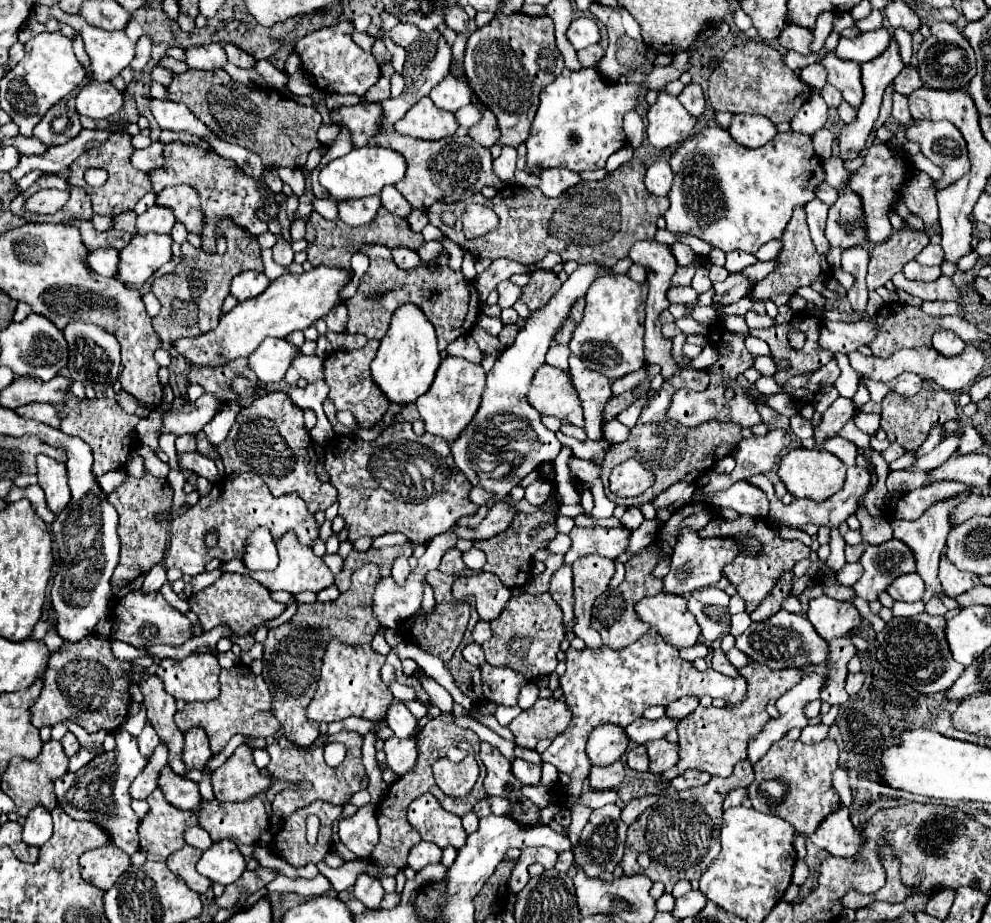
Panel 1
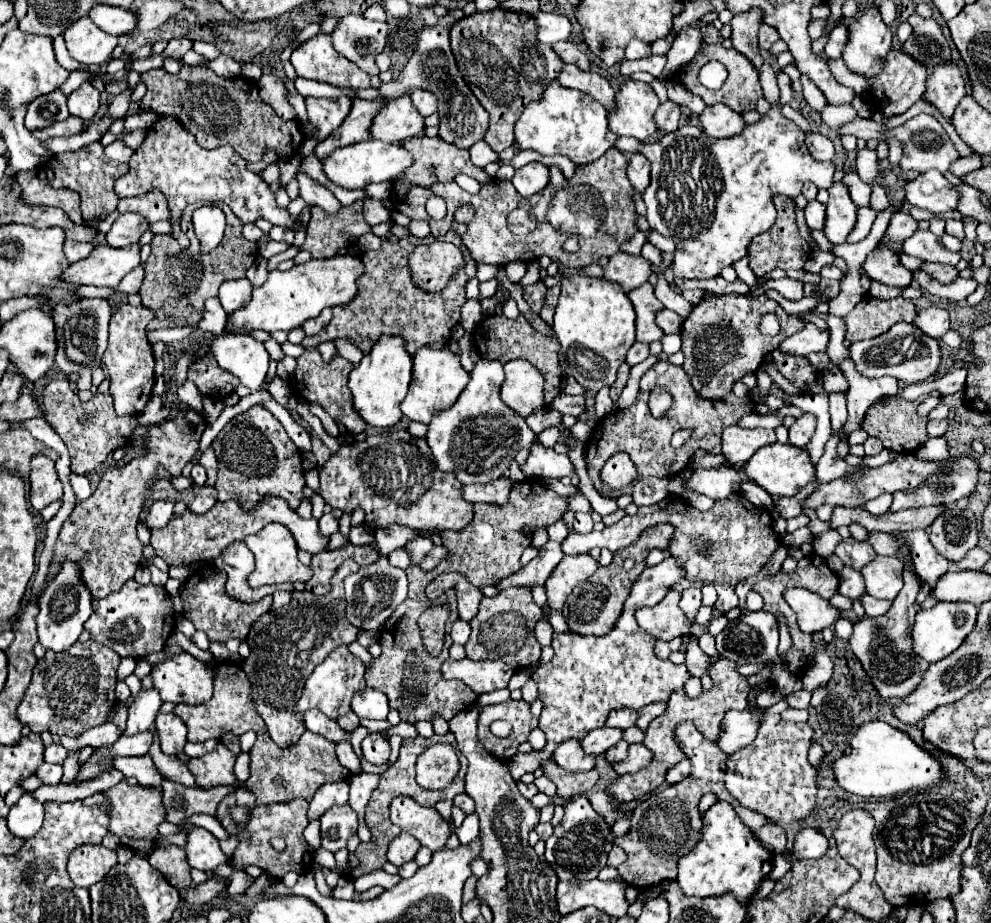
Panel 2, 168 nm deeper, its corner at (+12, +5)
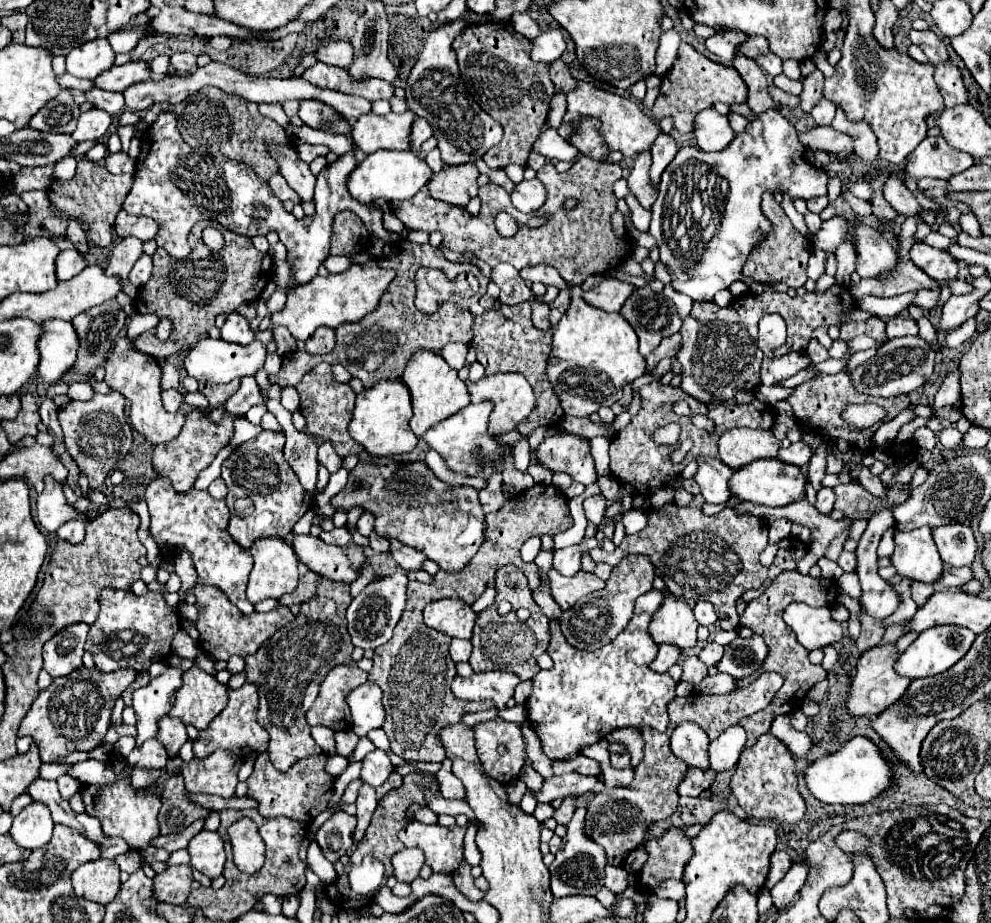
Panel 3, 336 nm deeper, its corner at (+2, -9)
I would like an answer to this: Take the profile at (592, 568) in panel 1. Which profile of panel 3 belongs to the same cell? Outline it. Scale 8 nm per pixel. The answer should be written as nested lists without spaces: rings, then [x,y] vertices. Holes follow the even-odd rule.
[[[550,570],[548,576],[550,576],[552,596],[562,610],[570,610],[580,598],[604,586],[604,580],[600,580],[596,574],[590,574],[590,572],[578,572],[566,578],[556,570]]]

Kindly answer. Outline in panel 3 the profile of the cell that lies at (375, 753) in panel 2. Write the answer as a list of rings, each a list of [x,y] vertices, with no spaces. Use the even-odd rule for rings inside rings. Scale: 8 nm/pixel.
[[[384,750],[370,752],[362,762],[364,762],[362,780],[368,782],[374,788],[384,784],[386,778],[394,772],[394,766],[392,766],[392,762],[390,762],[390,758],[388,758],[388,754]]]

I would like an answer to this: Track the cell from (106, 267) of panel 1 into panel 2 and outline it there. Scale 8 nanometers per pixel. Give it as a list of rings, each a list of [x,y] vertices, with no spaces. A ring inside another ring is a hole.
[[[66,240],[66,244],[64,244],[64,256],[72,264],[72,262],[78,262],[78,260],[86,258],[92,252],[92,248],[94,246],[88,244],[88,242],[72,242],[72,240]]]

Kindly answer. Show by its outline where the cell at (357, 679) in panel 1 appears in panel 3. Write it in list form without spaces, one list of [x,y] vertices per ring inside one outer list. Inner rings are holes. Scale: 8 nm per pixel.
[[[356,662],[336,666],[328,672],[322,682],[320,694],[312,708],[306,712],[306,722],[310,726],[328,726],[332,730],[346,730],[350,726],[350,708],[346,696],[368,680],[368,672],[360,670]]]

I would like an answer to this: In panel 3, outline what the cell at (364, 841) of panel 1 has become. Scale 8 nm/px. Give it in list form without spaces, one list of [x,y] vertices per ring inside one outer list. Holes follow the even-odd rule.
[[[336,812],[330,820],[316,834],[316,842],[320,844],[324,856],[334,864],[342,856],[350,854],[354,846],[354,830],[356,830],[356,816],[346,812]]]

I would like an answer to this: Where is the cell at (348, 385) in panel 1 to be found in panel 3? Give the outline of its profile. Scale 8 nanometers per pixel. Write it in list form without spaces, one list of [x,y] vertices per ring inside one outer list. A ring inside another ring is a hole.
[[[318,364],[314,366],[296,386],[298,394],[300,394],[300,412],[304,414],[308,426],[306,426],[306,434],[316,434],[316,442],[322,444],[326,440],[332,440],[336,446],[336,452],[340,456],[348,456],[348,454],[360,454],[364,448],[352,440],[350,432],[348,432],[348,424],[352,418],[352,410],[354,410],[354,400],[356,394],[350,388],[350,384],[340,384],[332,378],[332,370],[328,364]]]

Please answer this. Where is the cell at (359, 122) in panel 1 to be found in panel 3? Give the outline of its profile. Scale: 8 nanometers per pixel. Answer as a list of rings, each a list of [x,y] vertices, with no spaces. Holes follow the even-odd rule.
[[[318,100],[302,102],[298,116],[304,120],[306,126],[316,128],[316,130],[324,130],[324,132],[332,132],[332,134],[350,134],[352,132],[350,122],[342,114],[338,114],[328,104],[318,102]]]

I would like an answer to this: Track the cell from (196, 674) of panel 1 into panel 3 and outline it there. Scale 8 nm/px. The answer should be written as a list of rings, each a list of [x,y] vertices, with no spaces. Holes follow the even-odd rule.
[[[192,666],[182,674],[182,686],[176,690],[176,702],[170,710],[170,716],[202,730],[226,708],[226,704],[228,686],[220,684],[216,676]]]

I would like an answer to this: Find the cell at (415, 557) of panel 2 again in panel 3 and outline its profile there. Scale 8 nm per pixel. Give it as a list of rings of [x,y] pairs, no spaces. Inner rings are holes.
[[[390,540],[392,544],[392,558],[398,562],[398,566],[406,572],[414,572],[414,570],[422,570],[422,564],[428,560],[426,554],[422,554],[420,550],[406,546],[398,540]]]

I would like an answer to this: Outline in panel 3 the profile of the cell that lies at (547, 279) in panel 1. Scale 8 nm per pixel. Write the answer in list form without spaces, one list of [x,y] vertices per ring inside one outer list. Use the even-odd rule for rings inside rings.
[[[532,302],[532,324],[540,330],[550,330],[552,324],[548,320],[550,314],[550,306],[542,304],[542,302]]]

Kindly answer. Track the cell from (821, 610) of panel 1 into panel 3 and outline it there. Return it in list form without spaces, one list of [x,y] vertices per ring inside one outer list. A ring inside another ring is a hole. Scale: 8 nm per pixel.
[[[790,604],[784,610],[784,622],[796,632],[806,650],[824,648],[842,638],[842,624],[830,616],[830,608],[812,608],[808,604]]]

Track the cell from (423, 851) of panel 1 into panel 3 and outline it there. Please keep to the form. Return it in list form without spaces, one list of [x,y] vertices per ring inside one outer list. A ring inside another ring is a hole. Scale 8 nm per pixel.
[[[402,848],[392,856],[392,866],[398,882],[412,882],[424,866],[424,854],[418,848]]]

